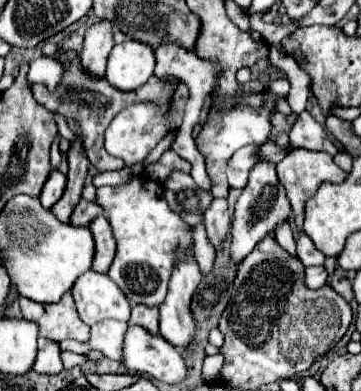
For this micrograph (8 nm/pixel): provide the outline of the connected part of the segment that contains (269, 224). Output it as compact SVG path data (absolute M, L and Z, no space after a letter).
M257 163L251 173L249 181L241 193L241 197L235 203L235 213L233 213L233 223L231 223L231 245L229 245L229 259L233 265L239 265L259 243L261 237L271 233L277 223L283 223L291 215L291 205L285 193L285 187L281 187L275 165L271 163Z

